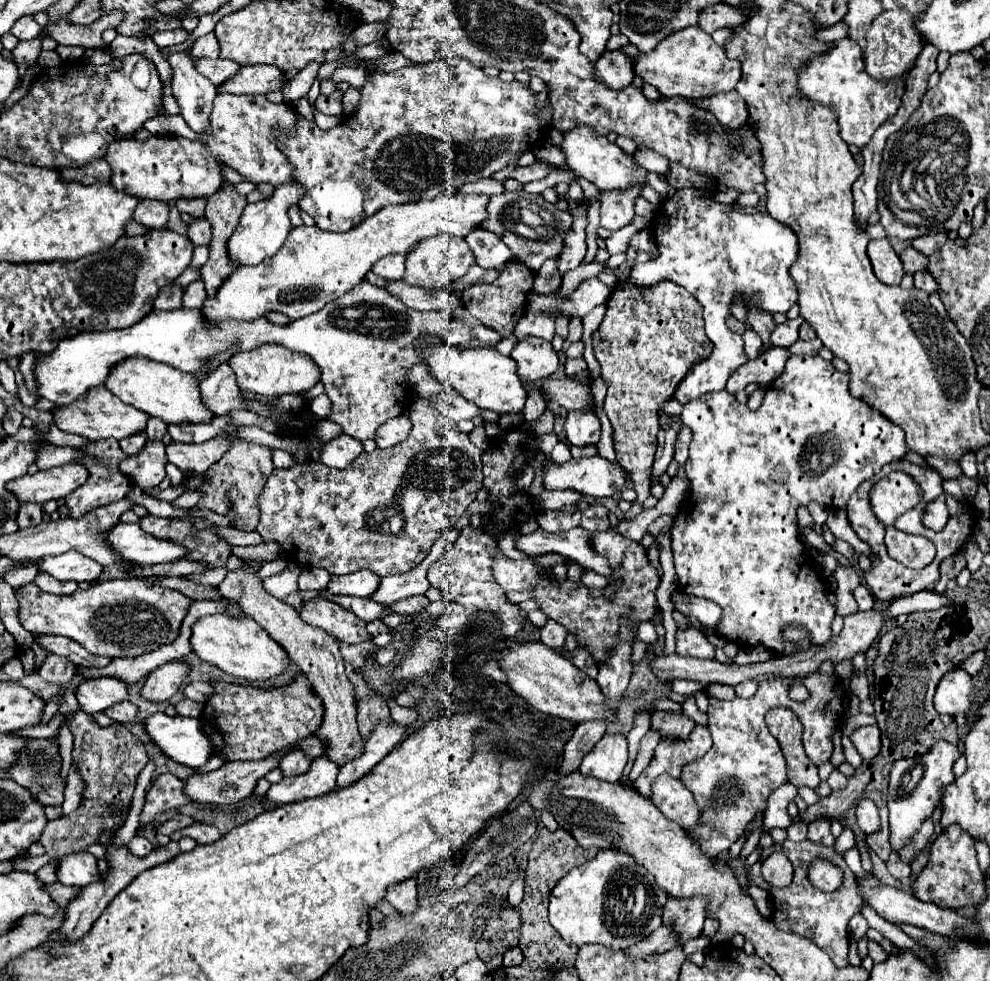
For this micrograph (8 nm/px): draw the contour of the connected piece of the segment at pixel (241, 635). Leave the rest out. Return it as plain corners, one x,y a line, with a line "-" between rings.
247,615
199,617
191,627
191,647
203,661
245,681
267,681
287,669
287,653
283,647

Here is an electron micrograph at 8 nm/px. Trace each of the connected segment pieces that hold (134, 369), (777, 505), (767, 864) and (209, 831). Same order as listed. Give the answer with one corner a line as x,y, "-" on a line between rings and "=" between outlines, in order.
127,357
111,367
105,387
117,395
123,403
141,409
151,417
161,417
167,425
171,423
209,423
213,417
207,413
201,397
199,383
191,373
183,373
171,365
151,361
147,357
=
791,355
785,365
783,375
767,389
763,403
757,411
749,411
747,405
735,401
735,397
731,397
727,391
717,391
717,393
707,393
695,401
689,401
683,407
681,421
693,431
693,439
689,445
691,453
687,459
687,479
691,481
691,495
685,501
685,505
681,507
681,511
677,513
673,527
671,527
671,549
673,549
679,591
717,603
723,609
723,617
721,617
717,629
727,641
733,641
737,645
763,645
775,653
793,653
795,645
781,641
781,629
783,629
783,625
795,623
795,621
799,625
807,625
811,639
813,639
813,645
825,645
831,639
831,621
835,617
835,609
829,605
827,593
825,593
825,583
817,577
815,569
807,571
797,561
803,557
803,545
801,545
799,533
797,533
797,513
795,511
799,505
807,505
809,501
817,501
817,503
821,503
825,507
833,507
833,509
845,507
849,497
855,493
855,489
863,481
867,481
875,473
879,473
883,465
897,461
897,459
903,459
903,455
907,453
905,433
895,423
887,421
879,411
871,409
865,401
855,399
849,393
849,375
837,371
831,361
825,361
819,355
807,355
807,357
=
773,853
763,861
763,879
773,887
787,887
793,879
791,861
787,861
781,853
=
193,823
181,831
175,831
171,835
173,841
177,841
179,837
193,837
197,843
211,843
211,841
217,841
221,837
219,829
211,827
211,825
201,825
201,823

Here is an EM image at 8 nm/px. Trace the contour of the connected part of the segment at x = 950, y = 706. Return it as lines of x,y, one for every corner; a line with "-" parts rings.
963,669
949,671
941,677
933,705
939,713
947,715
967,715
971,709
971,693
973,693
973,679

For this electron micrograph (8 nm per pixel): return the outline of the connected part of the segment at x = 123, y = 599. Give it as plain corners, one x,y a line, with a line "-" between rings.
143,579
103,581
89,589
77,589
71,595
45,593
35,583
27,583
15,589
15,595
19,601
19,621
27,631
69,637
89,653
105,657
137,657
157,647
151,641
163,641
163,645
173,643
193,603
177,591
151,585

